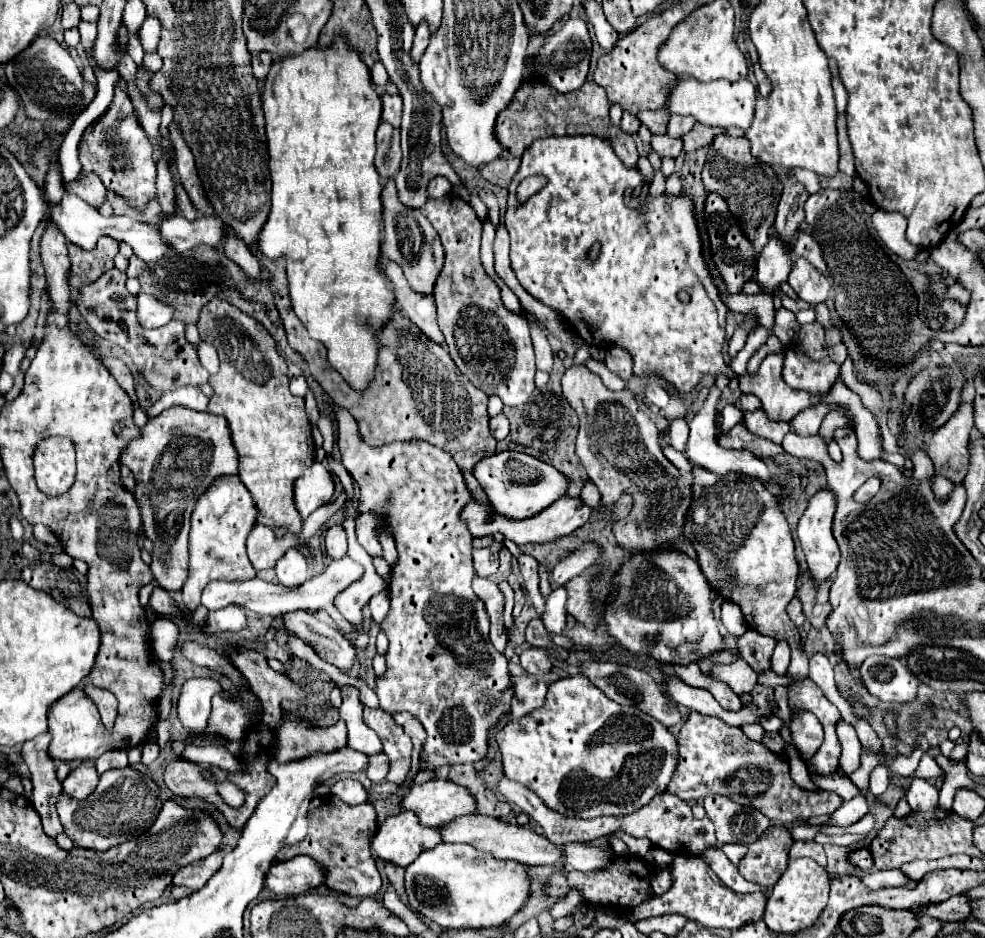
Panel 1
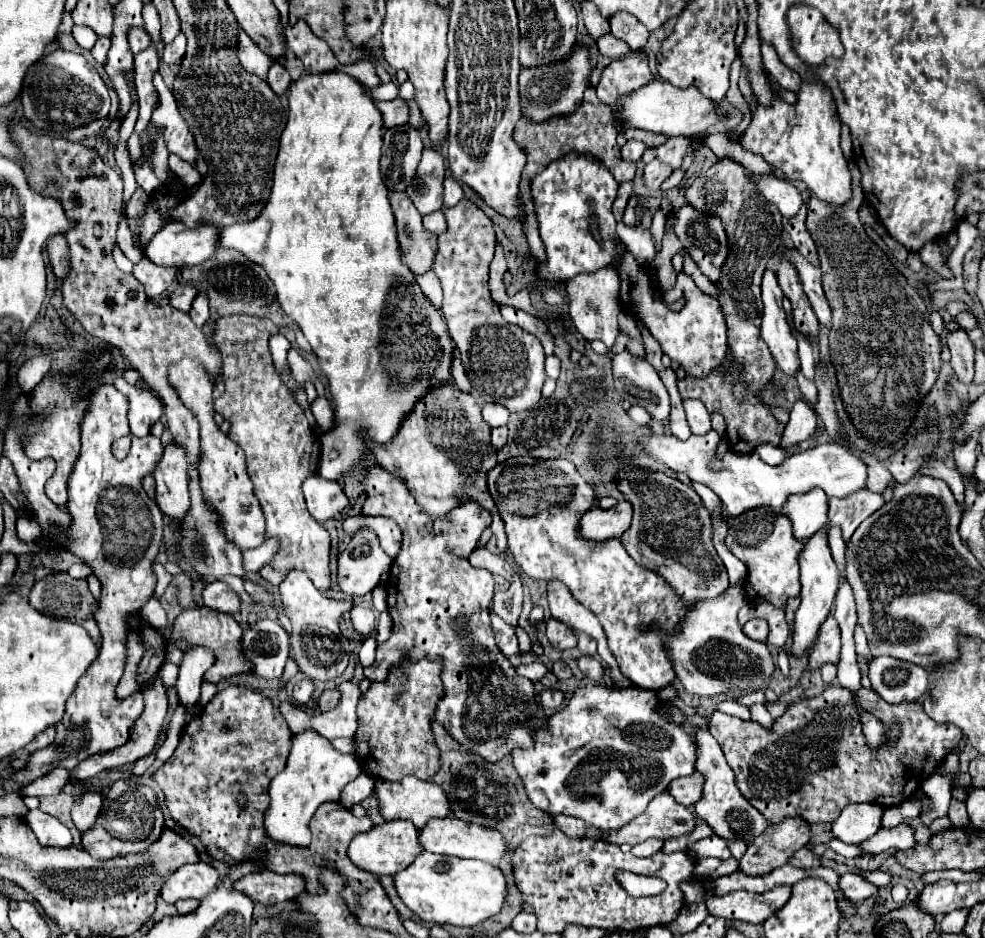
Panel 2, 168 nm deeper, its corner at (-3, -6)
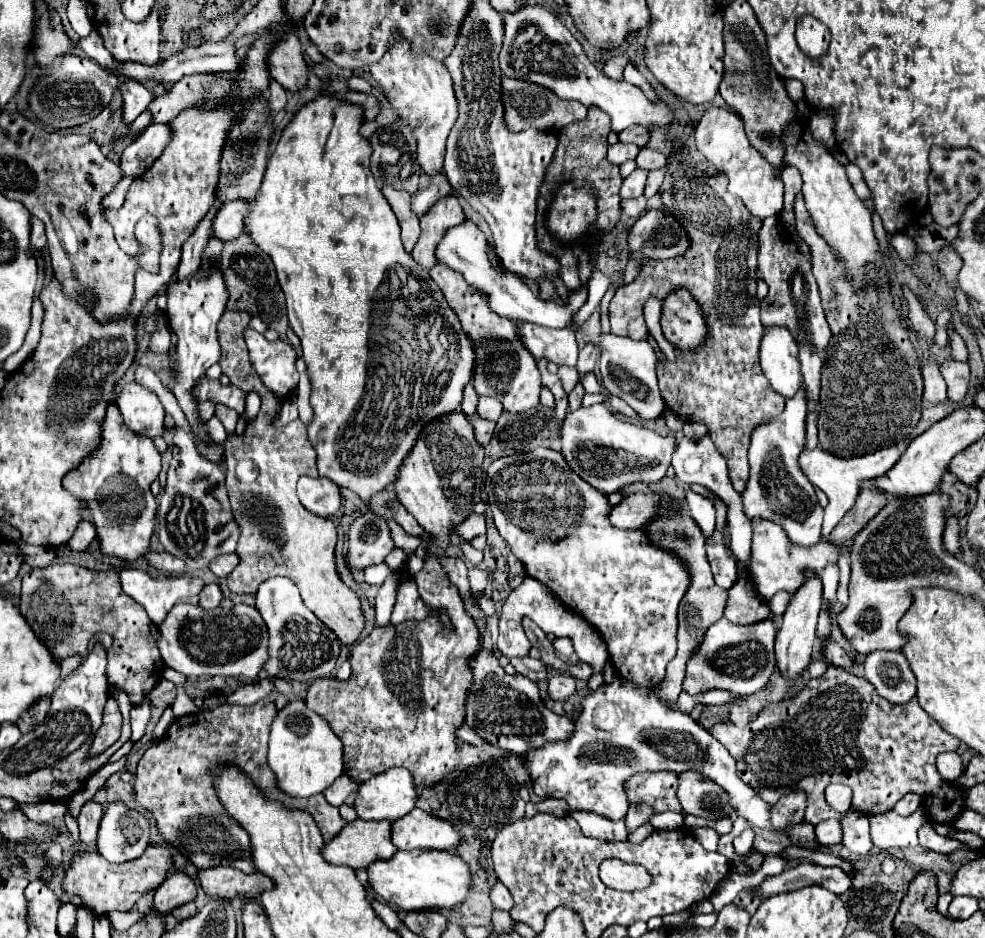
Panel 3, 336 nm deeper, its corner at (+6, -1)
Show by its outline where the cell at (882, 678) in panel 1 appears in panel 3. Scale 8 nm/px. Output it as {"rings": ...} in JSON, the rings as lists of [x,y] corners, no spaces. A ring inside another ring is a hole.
{"rings":[[[872,651],[864,659],[866,679],[890,703],[906,703],[916,695],[914,673],[900,651]]]}

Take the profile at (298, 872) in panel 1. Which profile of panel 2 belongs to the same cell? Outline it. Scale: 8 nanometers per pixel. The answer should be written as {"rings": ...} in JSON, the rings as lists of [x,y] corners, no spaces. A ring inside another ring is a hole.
{"rings":[[[269,870],[249,872],[233,882],[233,890],[249,896],[253,902],[277,904],[295,898],[305,890],[305,880],[295,874],[273,874]]]}

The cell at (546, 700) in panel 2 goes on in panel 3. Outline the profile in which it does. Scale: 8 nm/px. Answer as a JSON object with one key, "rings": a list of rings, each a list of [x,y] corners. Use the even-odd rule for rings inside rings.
{"rings":[[[552,675],[552,679],[548,681],[548,697],[552,701],[560,701],[564,703],[572,693],[576,691],[576,681],[570,675]]]}

